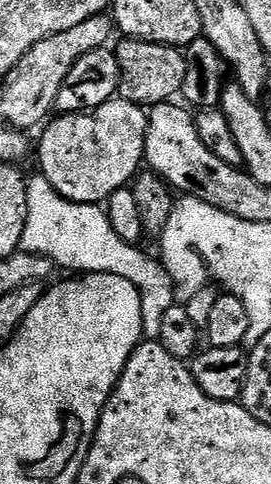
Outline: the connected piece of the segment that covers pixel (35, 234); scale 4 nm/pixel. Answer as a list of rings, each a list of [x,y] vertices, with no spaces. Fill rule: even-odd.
[[[43,174],[30,176],[29,194],[31,213],[25,225],[22,250],[34,255],[49,256],[60,268],[68,267],[71,273],[109,273],[133,281],[143,296],[143,334],[148,340],[158,340],[165,313],[177,303],[175,283],[162,262],[156,256],[154,259],[146,255],[142,246],[123,238],[102,206],[74,203],[66,199],[53,185],[47,183]]]

